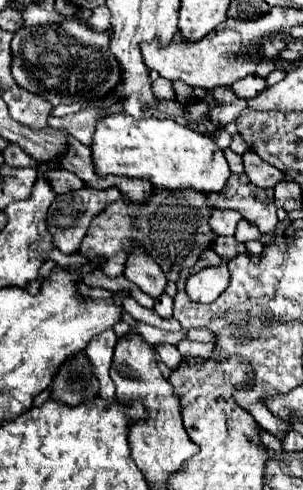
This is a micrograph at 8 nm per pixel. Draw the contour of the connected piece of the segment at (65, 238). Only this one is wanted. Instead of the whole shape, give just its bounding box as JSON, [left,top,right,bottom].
[46,186,122,254]

